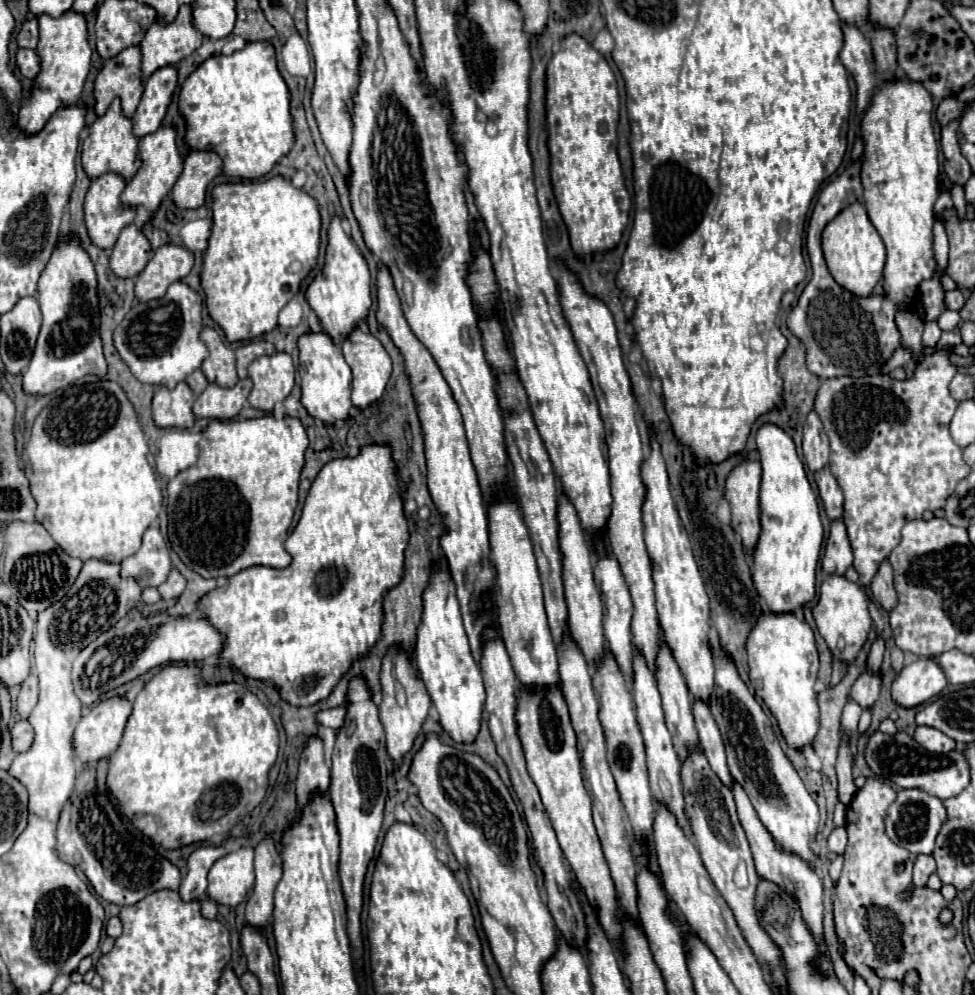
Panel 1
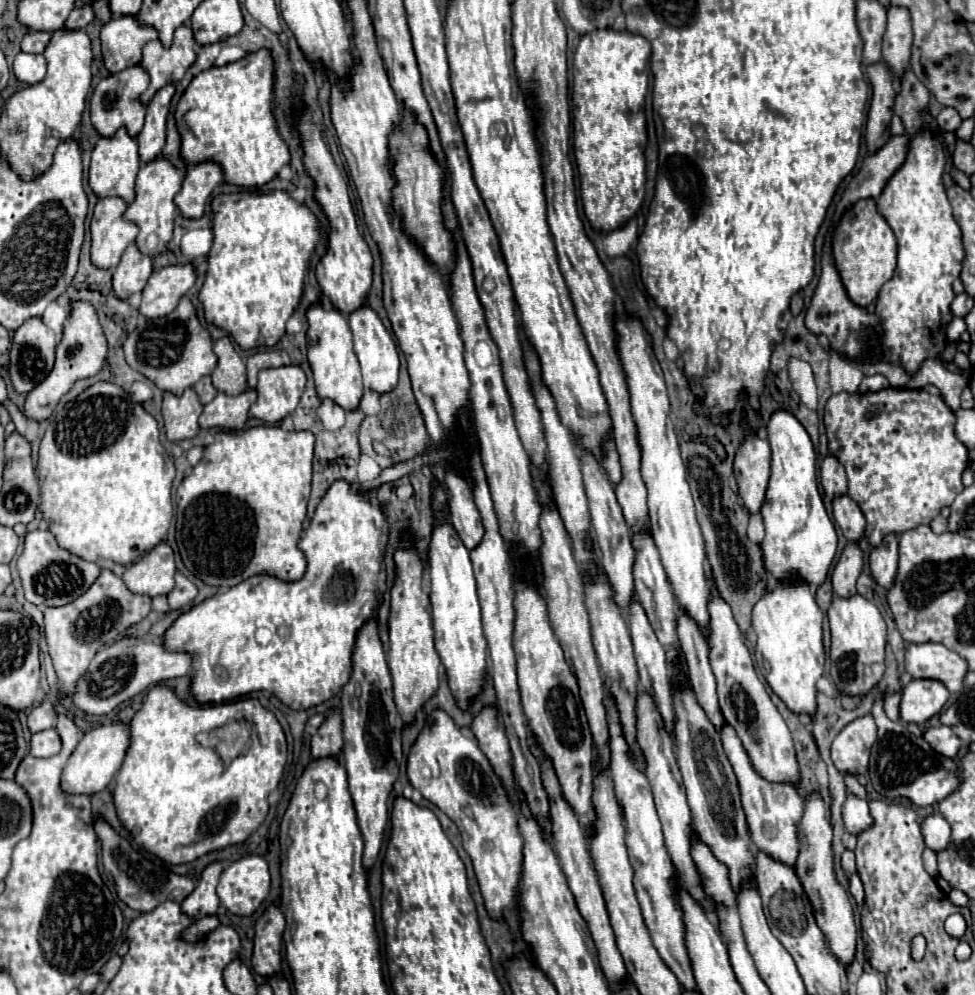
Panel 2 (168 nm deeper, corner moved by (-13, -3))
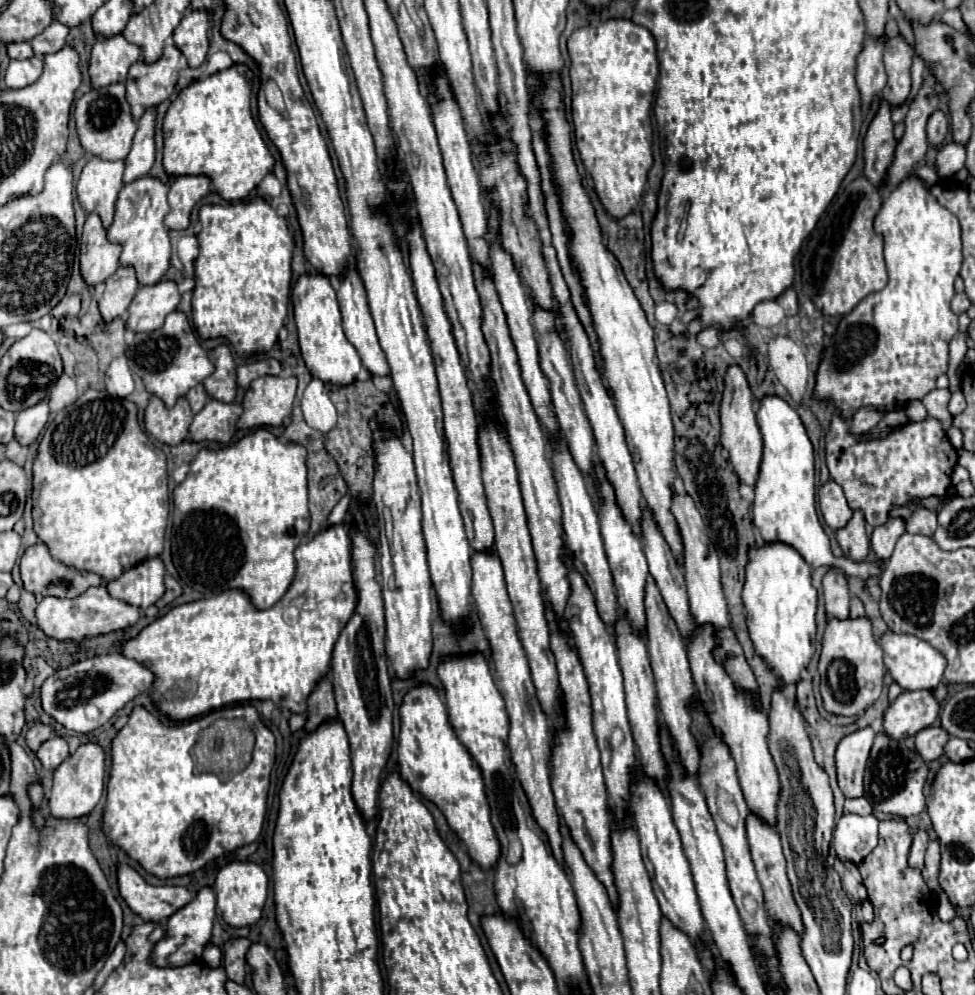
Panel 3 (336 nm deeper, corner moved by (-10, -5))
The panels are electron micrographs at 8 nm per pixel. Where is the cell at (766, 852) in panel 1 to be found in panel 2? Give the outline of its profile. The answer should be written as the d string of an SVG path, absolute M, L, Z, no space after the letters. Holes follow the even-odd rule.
M723 724L719 728L721 734L721 742L725 748L725 754L733 766L733 772L737 776L739 782L739 792L741 792L741 802L745 808L745 816L749 820L749 832L753 836L753 844L767 852L769 856L773 856L775 860L781 860L783 864L795 866L797 860L797 852L799 852L799 820L803 814L803 800L797 794L795 786L791 784L777 784L777 782L769 782L763 776L757 774L757 770L753 768L753 764L749 764L749 756L737 736L737 732L733 732L731 724Z

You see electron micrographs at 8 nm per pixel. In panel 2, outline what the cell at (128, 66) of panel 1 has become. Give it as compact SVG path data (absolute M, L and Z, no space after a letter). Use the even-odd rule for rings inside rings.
M131 66L131 68L125 68L123 72L103 78L95 86L89 102L89 114L91 114L91 124L95 132L103 138L111 138L119 128L125 128L129 136L137 138L145 120L145 106L139 102L139 96L141 92L147 90L147 86L149 86L149 76L141 66Z

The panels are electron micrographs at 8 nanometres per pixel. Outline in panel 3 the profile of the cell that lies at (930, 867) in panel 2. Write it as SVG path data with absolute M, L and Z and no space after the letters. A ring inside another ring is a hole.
M916 832L916 834L914 834L914 842L912 842L912 850L910 850L910 866L924 870L926 846L928 846L928 836L926 836L926 832Z

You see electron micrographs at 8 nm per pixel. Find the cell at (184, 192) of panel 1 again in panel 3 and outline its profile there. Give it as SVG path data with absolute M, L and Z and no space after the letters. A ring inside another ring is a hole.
M178 176L170 184L168 204L170 212L166 216L166 226L170 230L184 230L190 224L190 214L196 202L210 190L208 176Z

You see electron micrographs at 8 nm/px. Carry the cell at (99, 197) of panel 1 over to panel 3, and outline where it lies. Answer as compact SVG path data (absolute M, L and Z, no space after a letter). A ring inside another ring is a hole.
M96 212L88 214L80 244L82 278L86 278L86 282L90 282L92 286L108 280L114 274L114 270L120 266L118 262L120 254L122 246L106 238L106 228L102 226L102 218Z

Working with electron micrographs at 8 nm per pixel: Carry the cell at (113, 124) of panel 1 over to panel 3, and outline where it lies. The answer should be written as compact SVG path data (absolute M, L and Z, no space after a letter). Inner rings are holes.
M98 156L90 158L82 168L78 178L76 196L86 214L98 212L104 226L112 224L116 212L116 200L124 186L124 162L122 160L100 160Z

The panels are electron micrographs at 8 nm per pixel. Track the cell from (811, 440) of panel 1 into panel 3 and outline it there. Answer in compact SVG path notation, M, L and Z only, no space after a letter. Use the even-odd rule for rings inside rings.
M828 480L818 490L818 504L820 504L820 510L822 510L824 522L832 530L842 528L850 520L850 516L852 516L852 510L846 504L846 498L844 498L844 490L834 480Z

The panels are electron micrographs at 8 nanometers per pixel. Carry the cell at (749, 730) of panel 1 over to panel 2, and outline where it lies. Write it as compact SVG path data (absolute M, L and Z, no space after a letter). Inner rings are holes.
M711 594L709 604L709 630L707 630L707 642L709 642L709 660L713 674L717 678L717 696L719 696L719 708L725 716L725 720L735 728L737 736L741 738L745 750L749 752L749 758L755 766L755 770L765 776L765 780L771 782L789 782L795 784L799 780L799 770L795 762L795 748L789 734L789 728L785 720L781 718L779 710L771 702L765 686L755 674L751 654L745 646L745 638L731 614L731 608L721 596Z

